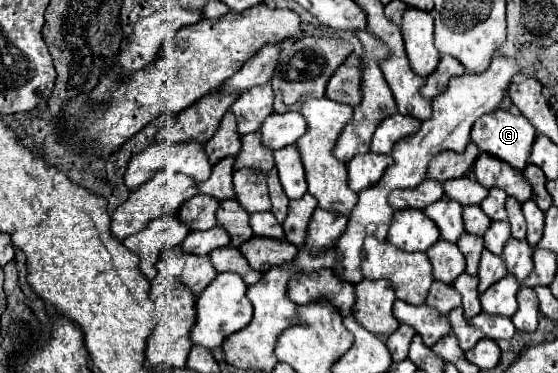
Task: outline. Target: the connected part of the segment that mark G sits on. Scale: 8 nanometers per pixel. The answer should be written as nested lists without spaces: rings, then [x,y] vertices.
[[[497,109],[493,113],[487,113],[485,117],[481,117],[473,125],[471,141],[477,143],[479,151],[485,151],[485,153],[509,163],[513,169],[523,171],[527,161],[529,161],[529,155],[531,155],[531,147],[533,147],[533,141],[535,141],[535,129],[533,129],[533,125],[529,123],[527,117],[515,115],[511,111]]]

